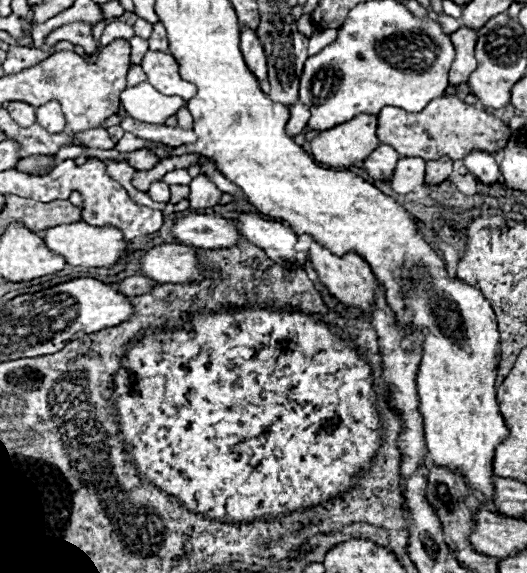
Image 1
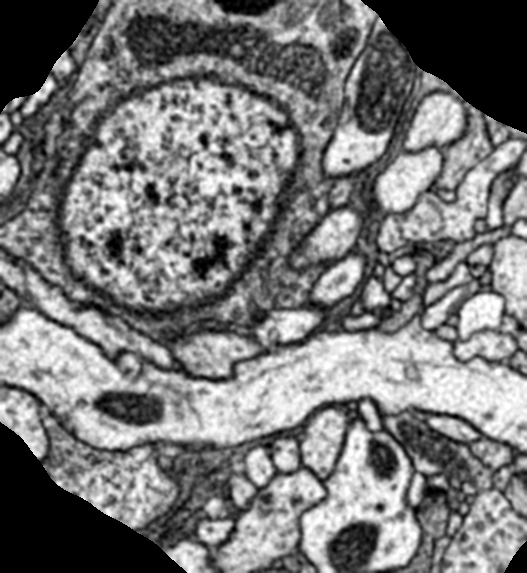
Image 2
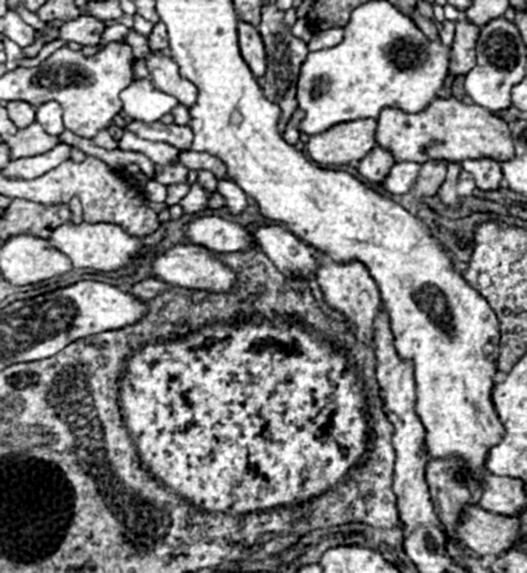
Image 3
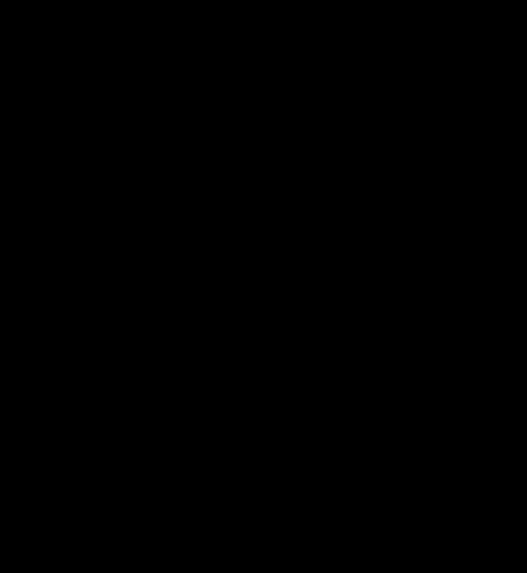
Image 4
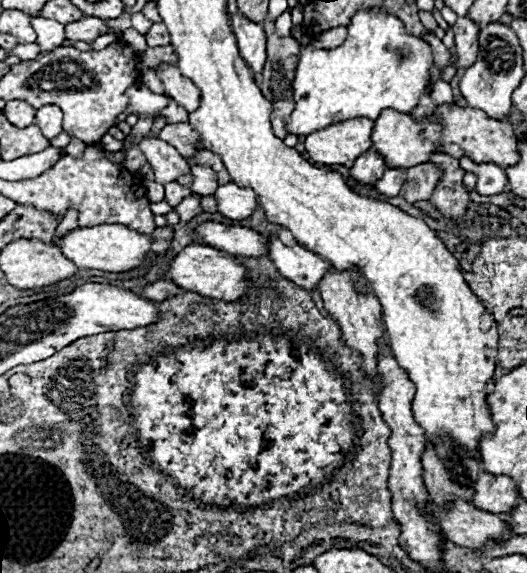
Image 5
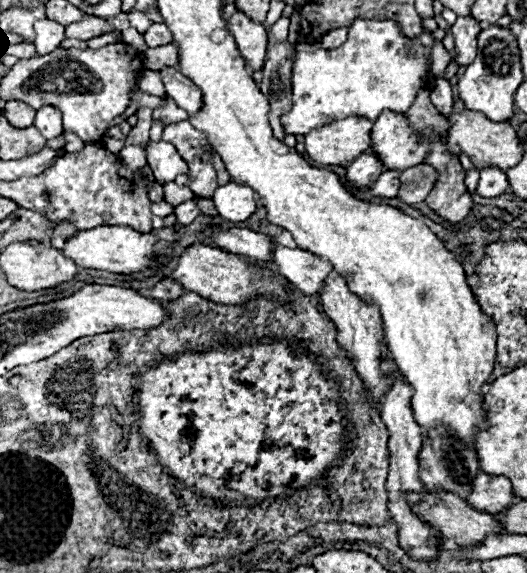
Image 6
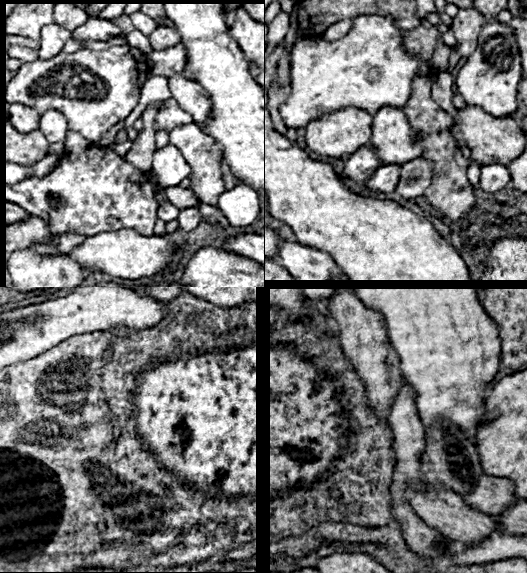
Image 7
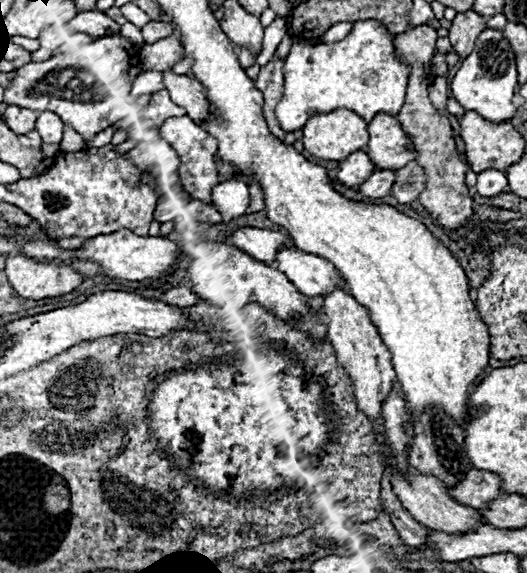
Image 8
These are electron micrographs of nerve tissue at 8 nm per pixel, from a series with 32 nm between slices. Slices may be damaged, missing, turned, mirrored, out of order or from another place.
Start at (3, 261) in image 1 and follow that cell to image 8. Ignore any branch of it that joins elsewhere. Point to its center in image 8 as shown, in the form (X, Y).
(34, 281)

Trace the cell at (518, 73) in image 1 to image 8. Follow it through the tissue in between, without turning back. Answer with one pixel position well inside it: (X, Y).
(486, 84)

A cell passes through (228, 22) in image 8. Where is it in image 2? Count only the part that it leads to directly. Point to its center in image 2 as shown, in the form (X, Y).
(452, 428)

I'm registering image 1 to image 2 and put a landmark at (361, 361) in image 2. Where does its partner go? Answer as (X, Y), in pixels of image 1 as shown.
(259, 164)

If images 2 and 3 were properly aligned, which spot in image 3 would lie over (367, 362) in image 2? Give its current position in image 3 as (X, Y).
(256, 158)

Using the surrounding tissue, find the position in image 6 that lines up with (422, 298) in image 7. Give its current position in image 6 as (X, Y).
(416, 296)

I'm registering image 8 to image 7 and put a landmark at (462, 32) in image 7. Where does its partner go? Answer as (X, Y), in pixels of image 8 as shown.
(459, 35)

